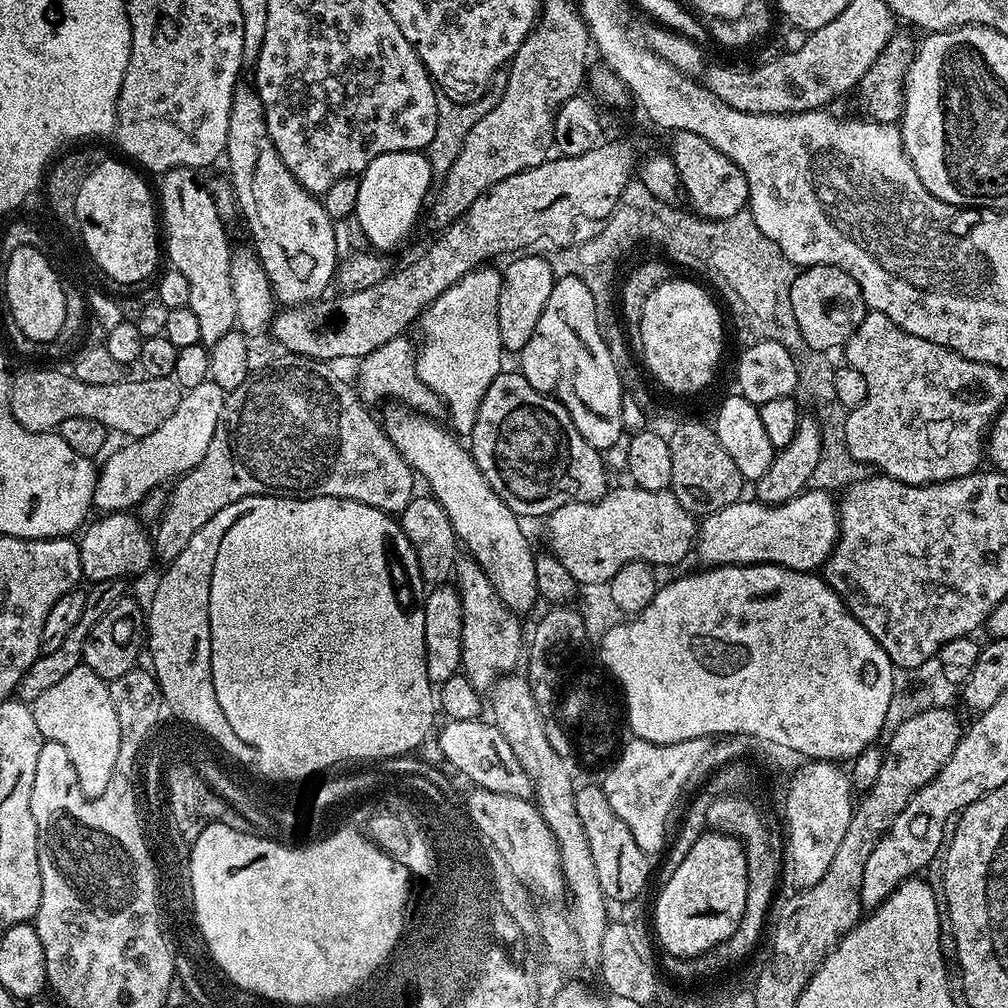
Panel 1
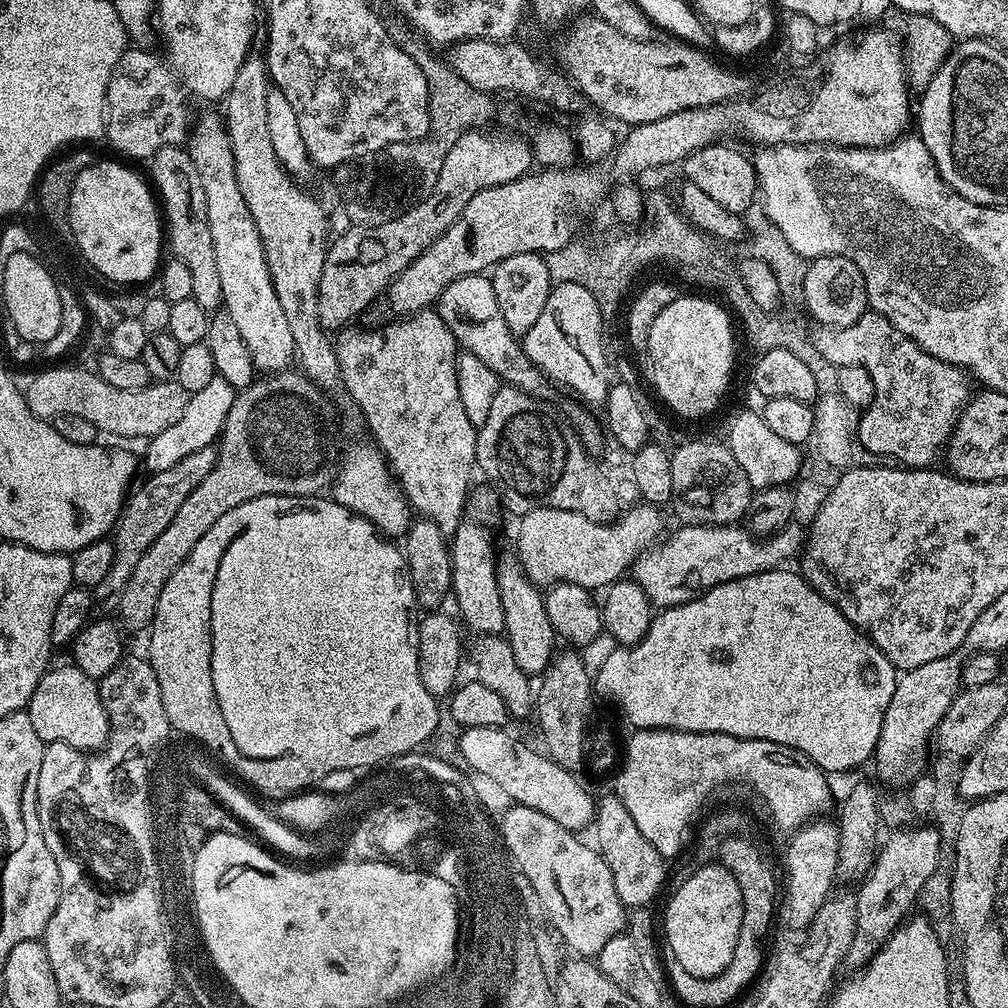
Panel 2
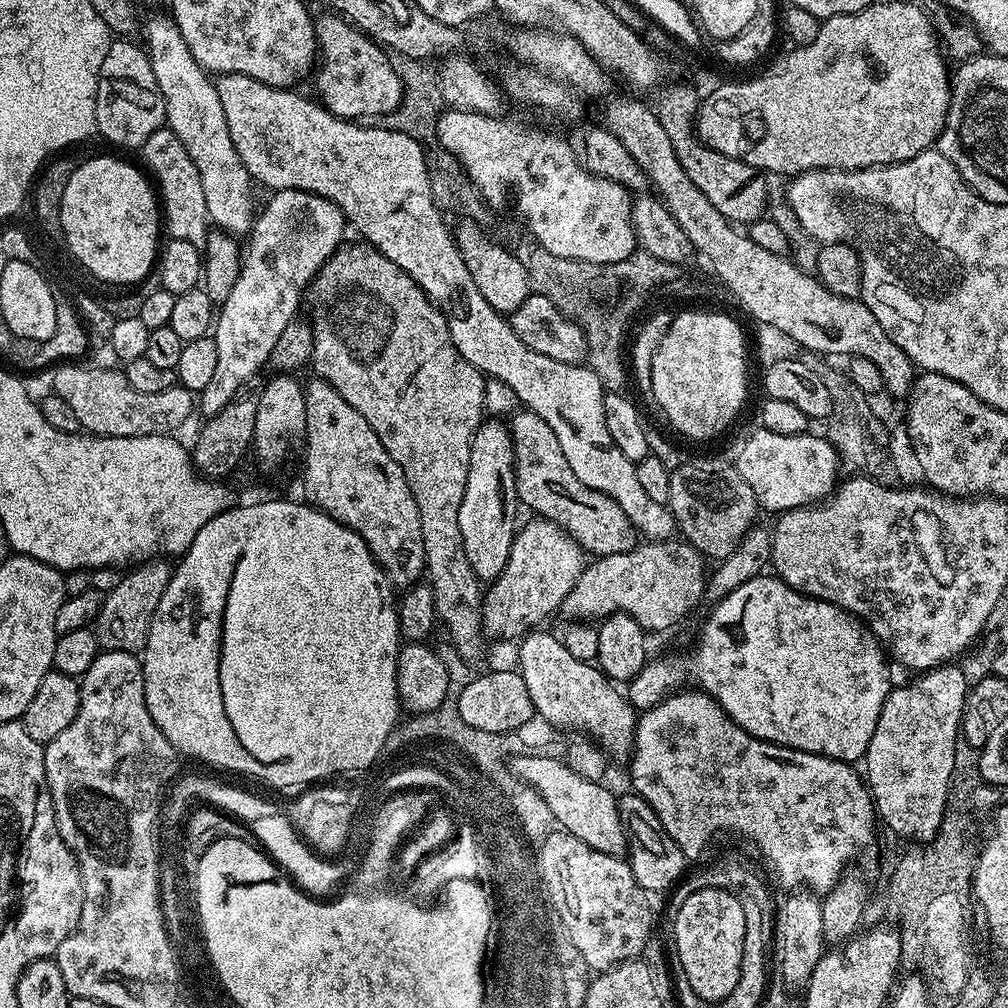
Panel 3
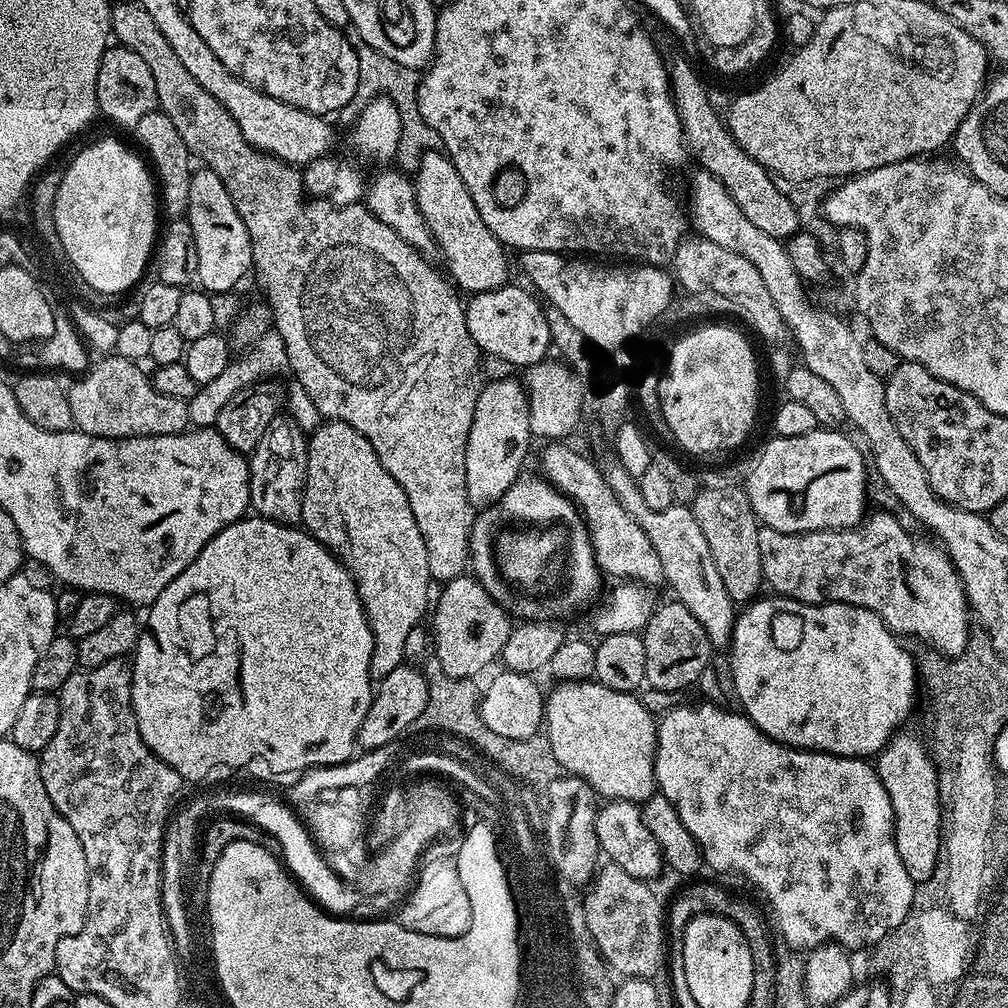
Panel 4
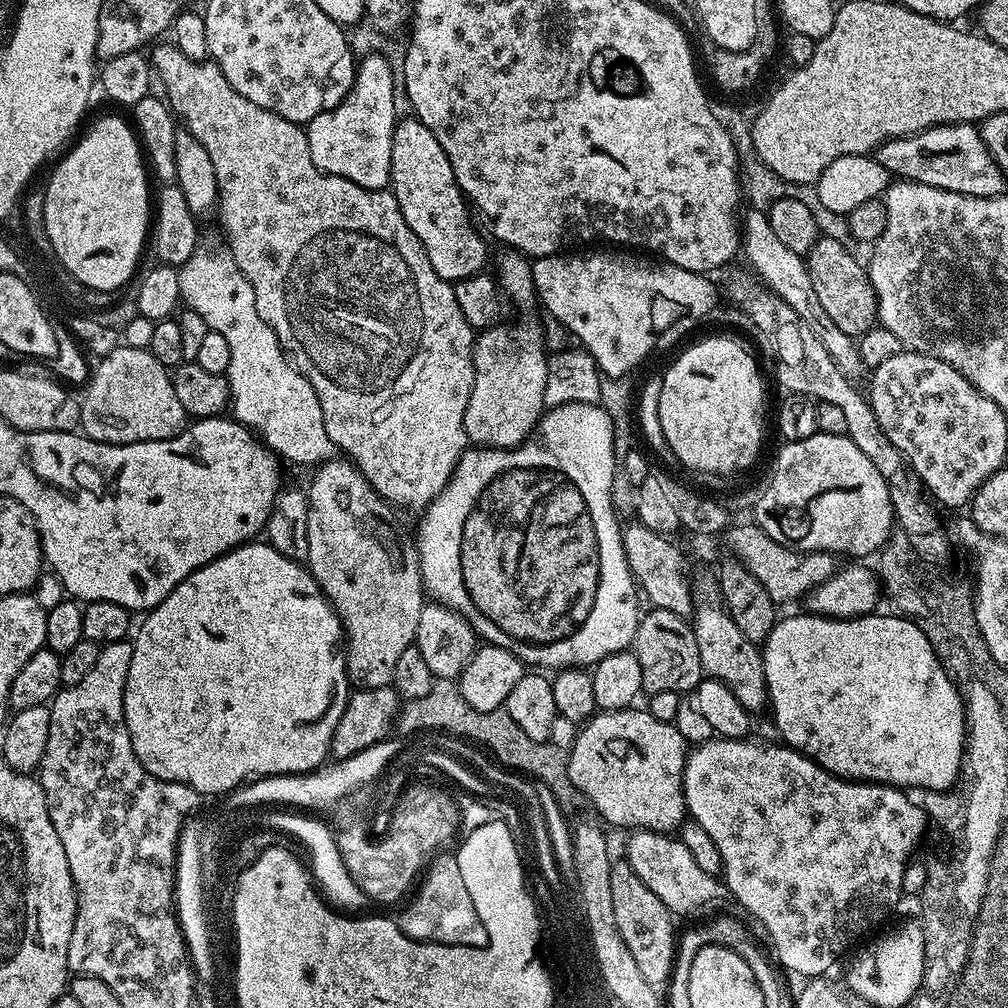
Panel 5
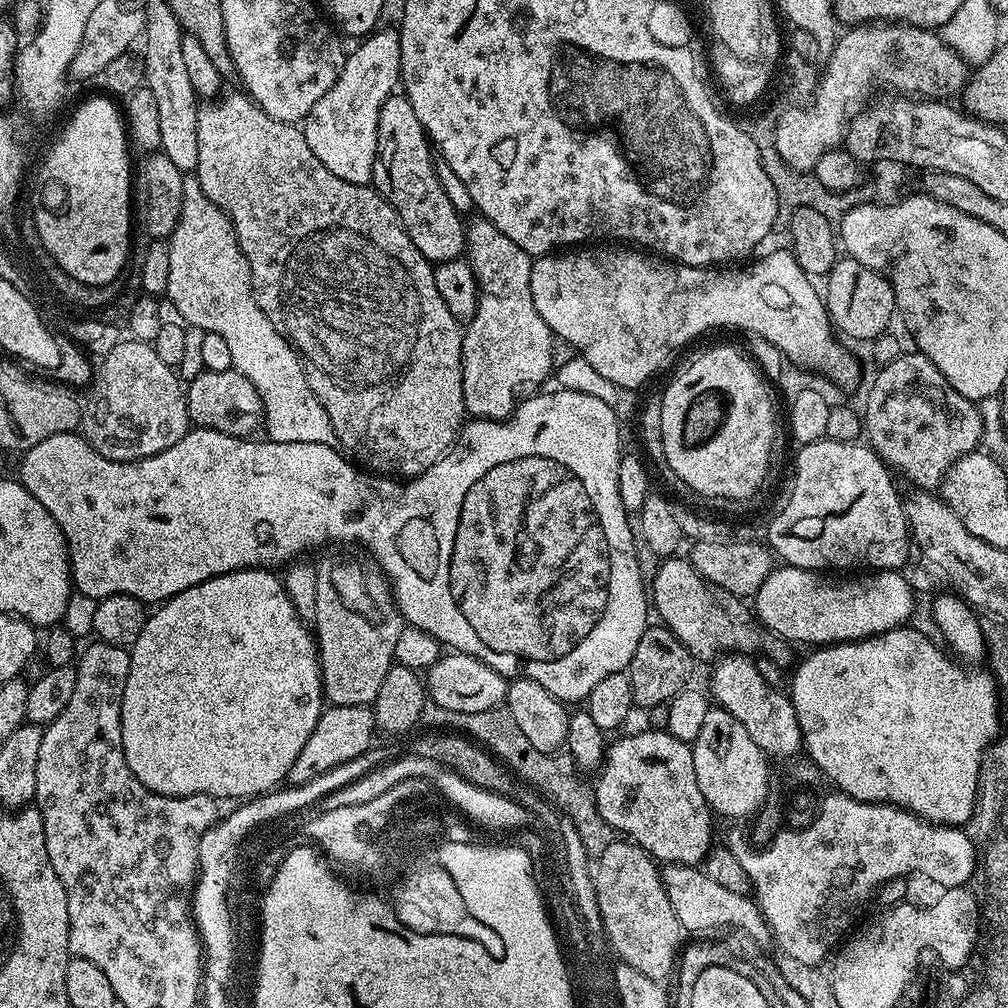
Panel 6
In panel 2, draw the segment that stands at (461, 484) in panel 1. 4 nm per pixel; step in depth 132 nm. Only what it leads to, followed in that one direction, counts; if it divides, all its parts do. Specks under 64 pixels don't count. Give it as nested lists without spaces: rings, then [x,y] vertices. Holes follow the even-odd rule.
[[[515,555],[500,556],[496,561],[498,594],[502,598],[504,631],[510,650],[514,650],[514,659],[523,672],[529,674],[543,673],[554,655],[552,640],[554,633],[550,626],[550,614],[546,614],[545,593],[524,572],[523,566]]]

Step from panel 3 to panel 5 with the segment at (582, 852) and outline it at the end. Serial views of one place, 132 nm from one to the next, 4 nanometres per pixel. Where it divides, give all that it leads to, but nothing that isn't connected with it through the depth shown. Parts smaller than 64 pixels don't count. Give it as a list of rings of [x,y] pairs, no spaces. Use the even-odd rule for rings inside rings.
[[[626,862],[612,865],[610,874],[610,895],[614,897],[614,922],[618,922],[618,934],[622,934],[622,942],[630,949],[634,962],[638,962],[638,970],[642,970],[642,978],[653,986],[667,985],[674,976],[676,963],[677,929],[672,929],[673,913],[667,906],[634,874],[634,870]]]

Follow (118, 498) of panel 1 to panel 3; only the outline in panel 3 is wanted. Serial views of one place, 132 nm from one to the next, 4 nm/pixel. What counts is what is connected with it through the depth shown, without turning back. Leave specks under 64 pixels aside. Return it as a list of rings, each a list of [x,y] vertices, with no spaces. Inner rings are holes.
[[[293,188],[287,190],[276,190],[271,193],[272,196],[268,200],[268,205],[264,209],[259,209],[258,215],[255,217],[252,225],[252,231],[247,237],[246,251],[242,256],[242,263],[240,265],[240,273],[238,274],[238,282],[234,282],[234,290],[230,290],[230,298],[226,298],[224,304],[219,305],[218,315],[214,321],[214,335],[216,338],[216,345],[218,346],[218,366],[214,370],[214,379],[206,385],[206,390],[202,390],[198,393],[198,412],[201,412],[204,418],[209,418],[218,414],[227,403],[230,403],[238,393],[245,391],[249,387],[248,384],[256,376],[256,371],[259,370],[263,364],[267,365],[272,358],[272,351],[274,346],[278,343],[278,338],[282,335],[282,330],[285,330],[292,320],[297,319],[298,313],[296,312],[300,308],[300,299],[305,299],[306,293],[309,291],[310,285],[316,273],[320,271],[320,267],[331,258],[336,255],[336,249],[341,247],[342,241],[345,239],[344,228],[346,229],[346,221],[342,210],[334,202],[330,202],[326,198],[322,198],[316,192],[299,192]]]

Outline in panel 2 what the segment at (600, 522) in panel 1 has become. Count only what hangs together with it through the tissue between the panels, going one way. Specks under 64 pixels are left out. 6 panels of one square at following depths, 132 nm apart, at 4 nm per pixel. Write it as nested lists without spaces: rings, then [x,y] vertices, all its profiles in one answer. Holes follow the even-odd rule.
[[[643,502],[637,505],[611,524],[590,522],[590,518],[582,518],[582,514],[570,510],[533,506],[519,517],[514,555],[537,586],[577,584],[589,590],[603,589],[621,579],[635,564],[636,557],[661,539],[660,527],[664,524],[661,509]]]

